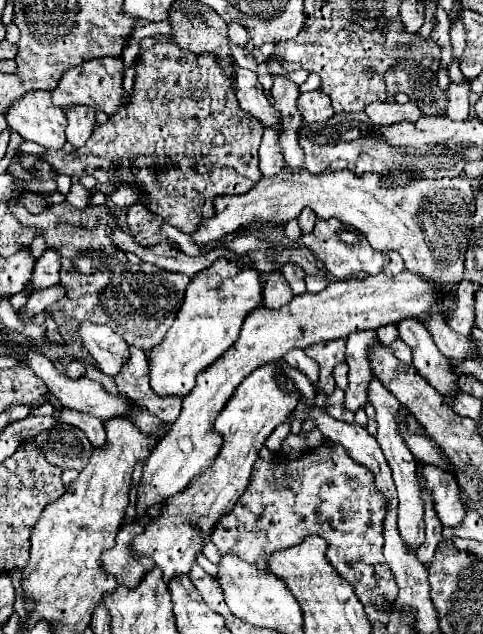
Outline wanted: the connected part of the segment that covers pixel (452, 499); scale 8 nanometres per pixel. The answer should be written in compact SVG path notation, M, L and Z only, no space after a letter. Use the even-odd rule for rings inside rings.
M423 466L423 478L435 502L435 512L443 526L459 526L465 516L465 506L459 500L459 486L457 480L441 468Z

